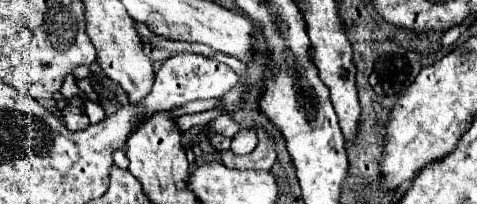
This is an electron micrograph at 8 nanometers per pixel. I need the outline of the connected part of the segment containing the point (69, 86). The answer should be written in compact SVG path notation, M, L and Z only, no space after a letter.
M69 74L68 76L66 76L60 91L62 96L65 99L66 106L67 106L67 102L70 101L70 98L72 98L72 96L80 95L82 96L82 98L86 98L86 94L84 94L84 92L80 94L81 90L77 86L76 79L72 74Z

